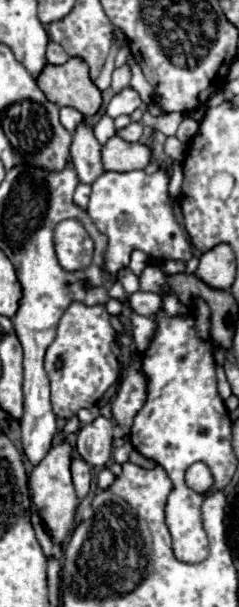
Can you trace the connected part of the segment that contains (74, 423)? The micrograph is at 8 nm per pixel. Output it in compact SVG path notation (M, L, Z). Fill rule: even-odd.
M77 416L69 419L62 430L63 432L59 432L56 434L56 438L54 438L54 444L58 444L61 442L61 439L65 438L68 434L76 433L80 429L80 421Z

